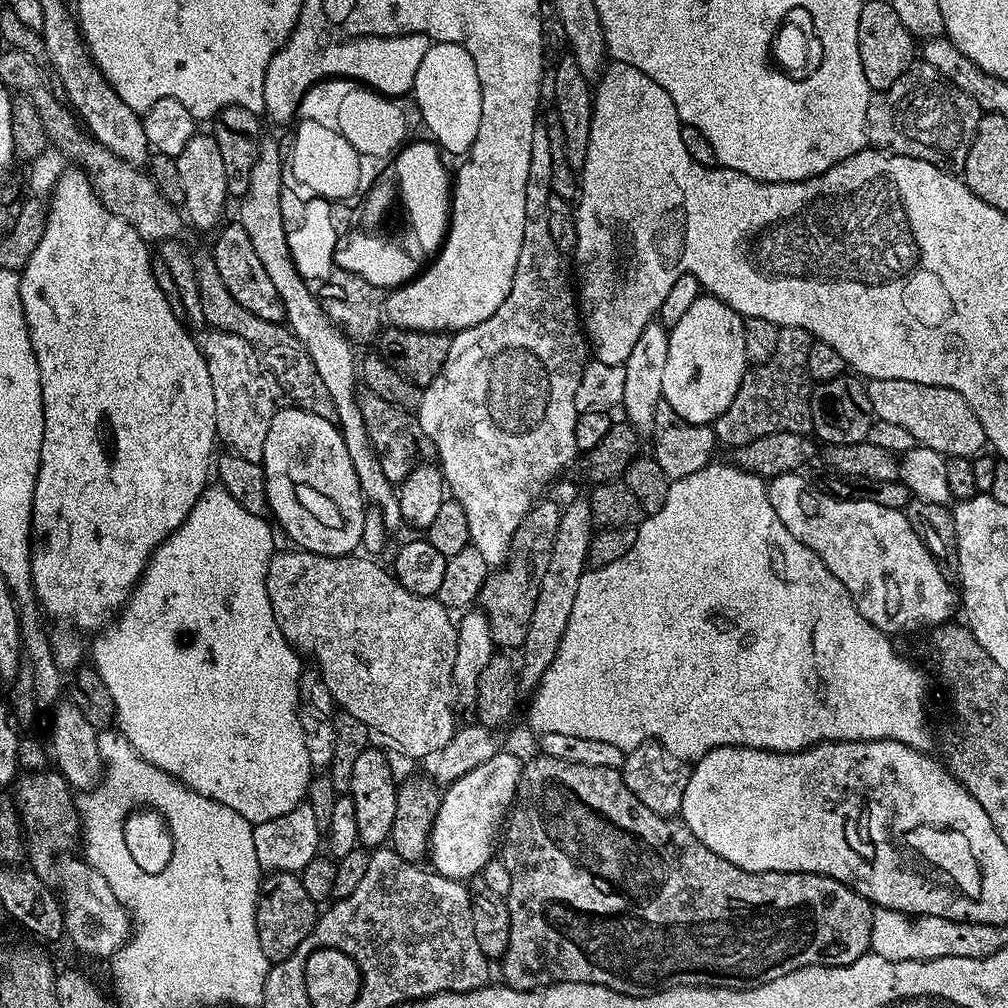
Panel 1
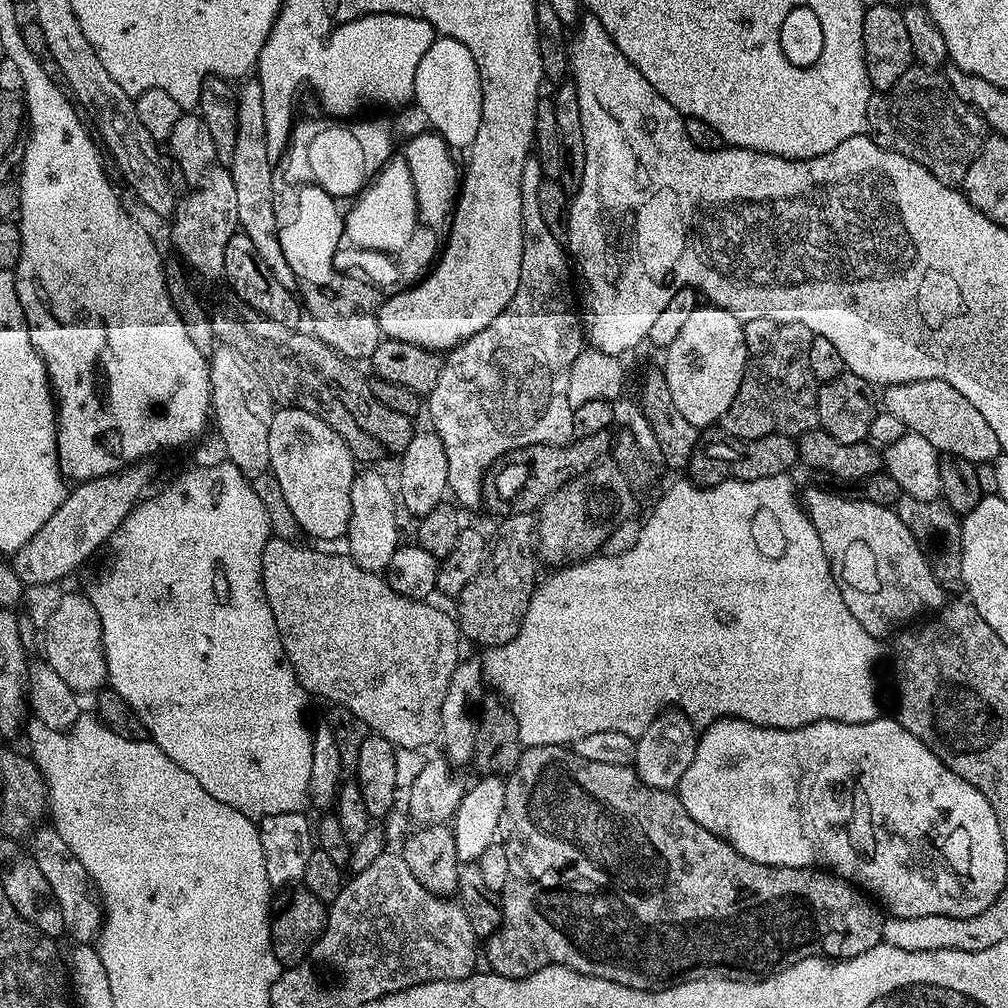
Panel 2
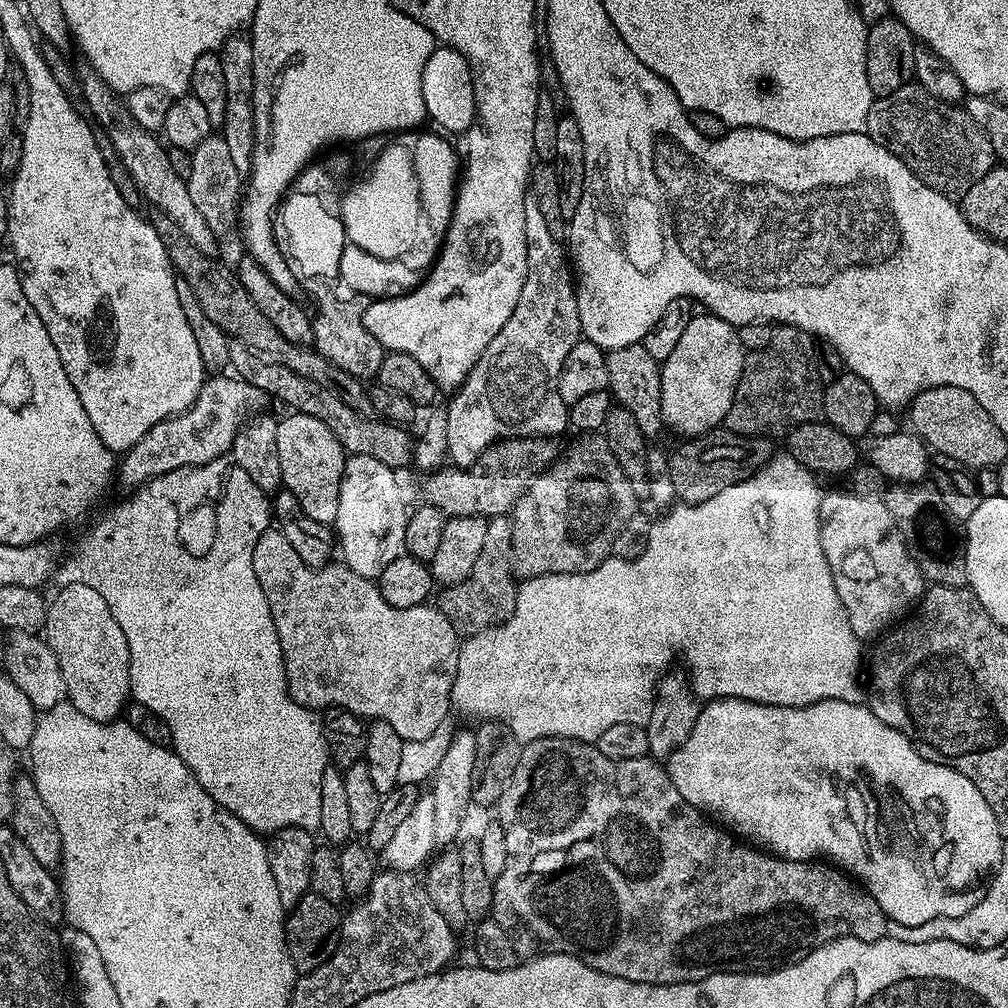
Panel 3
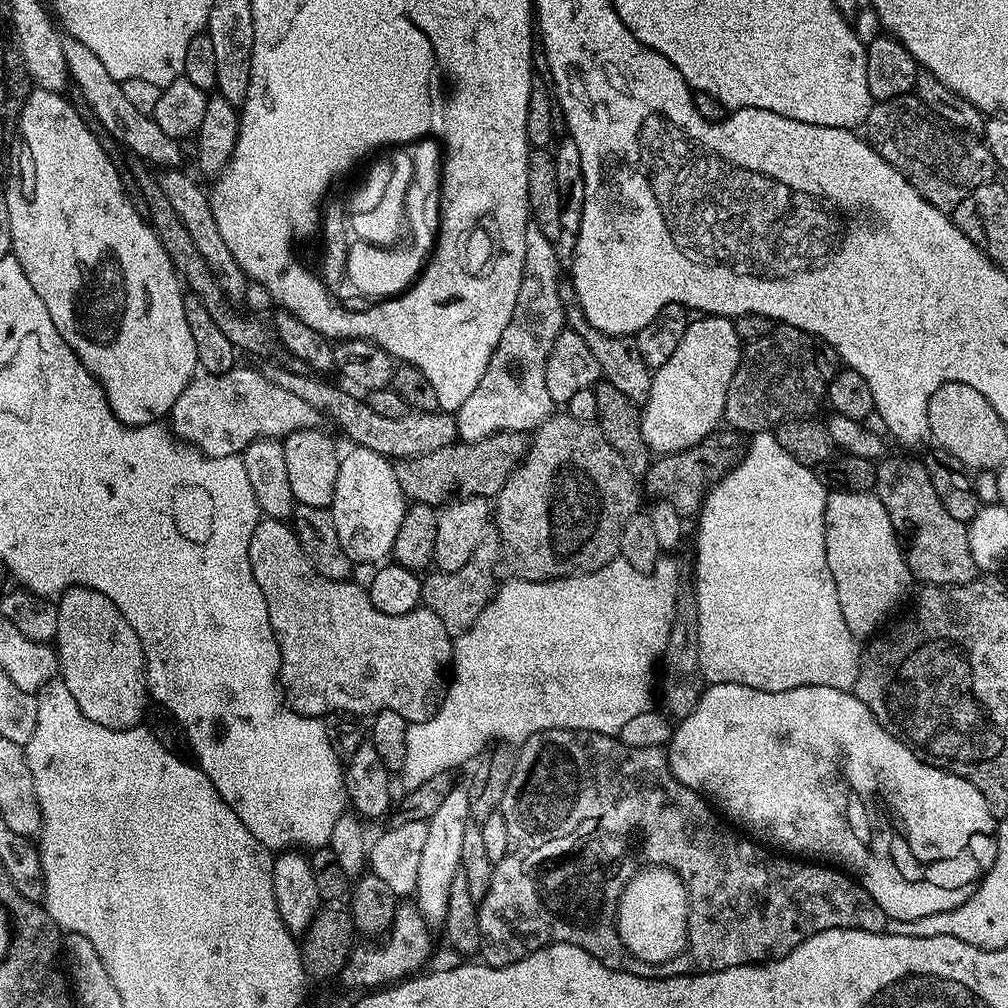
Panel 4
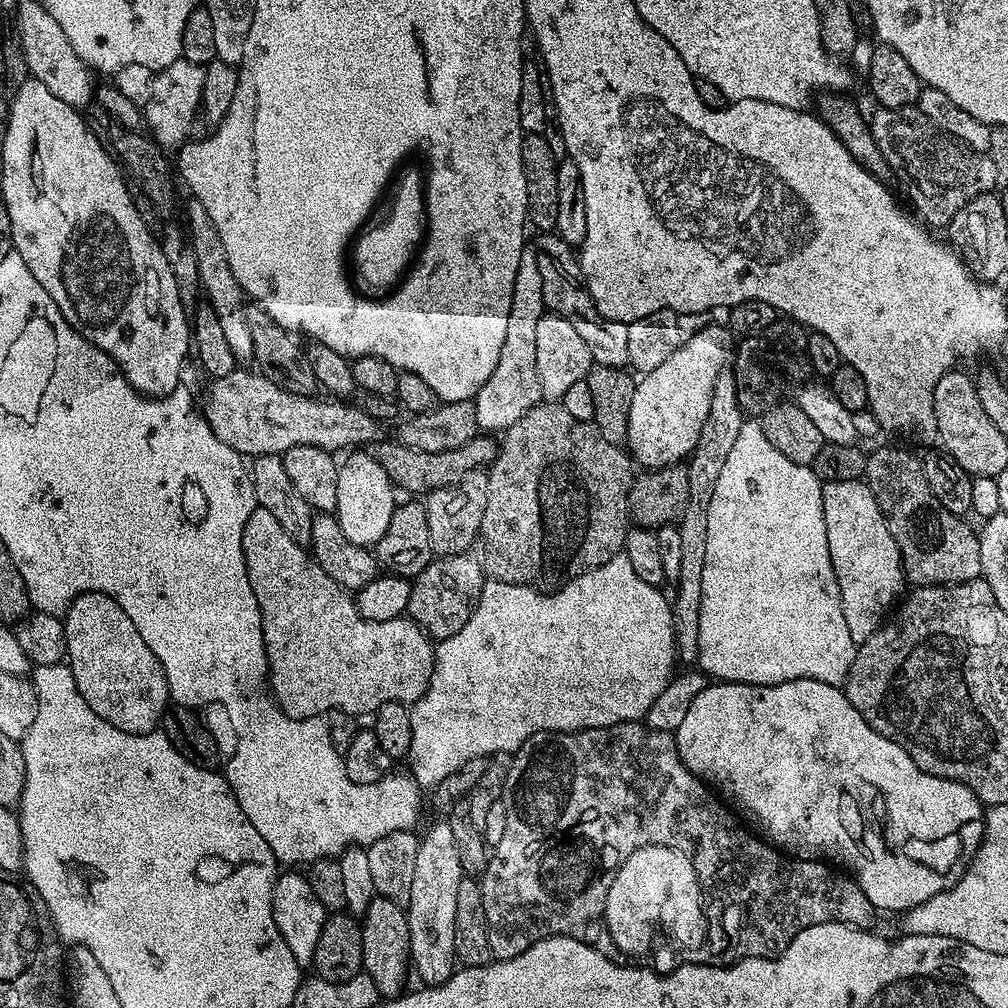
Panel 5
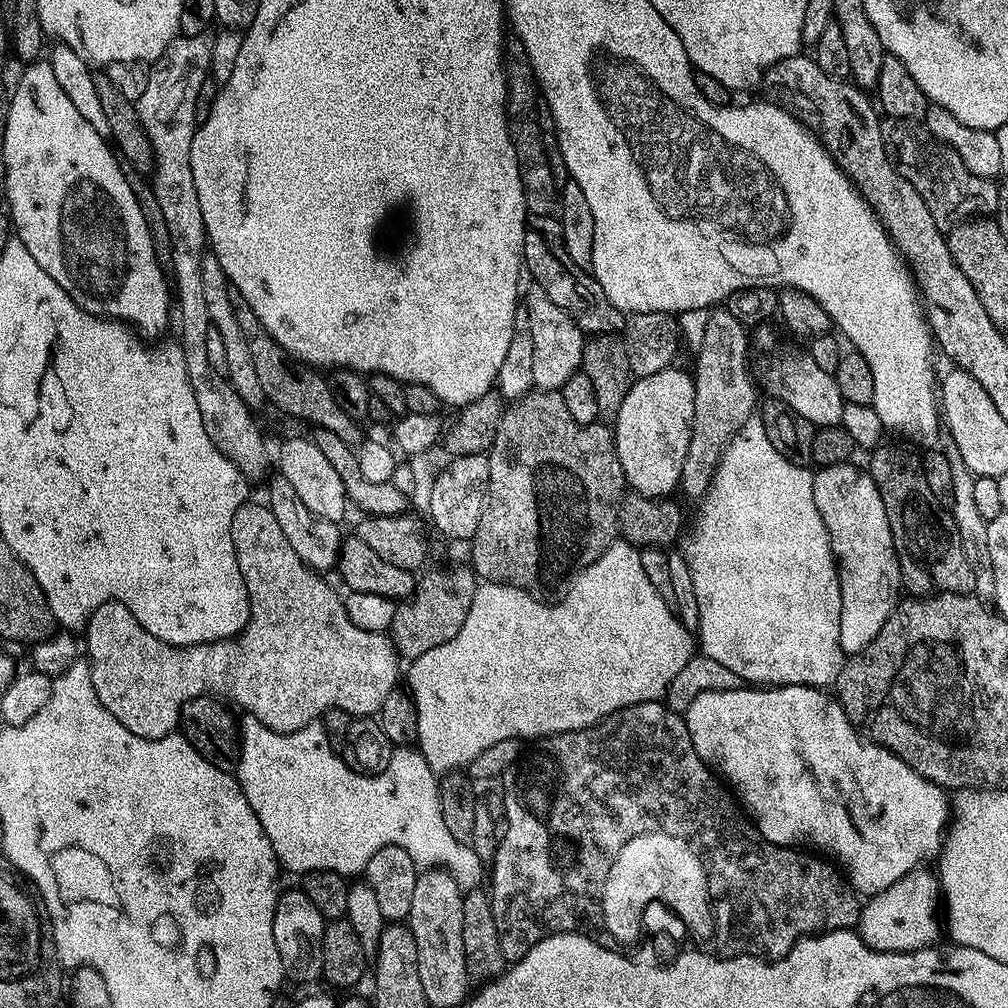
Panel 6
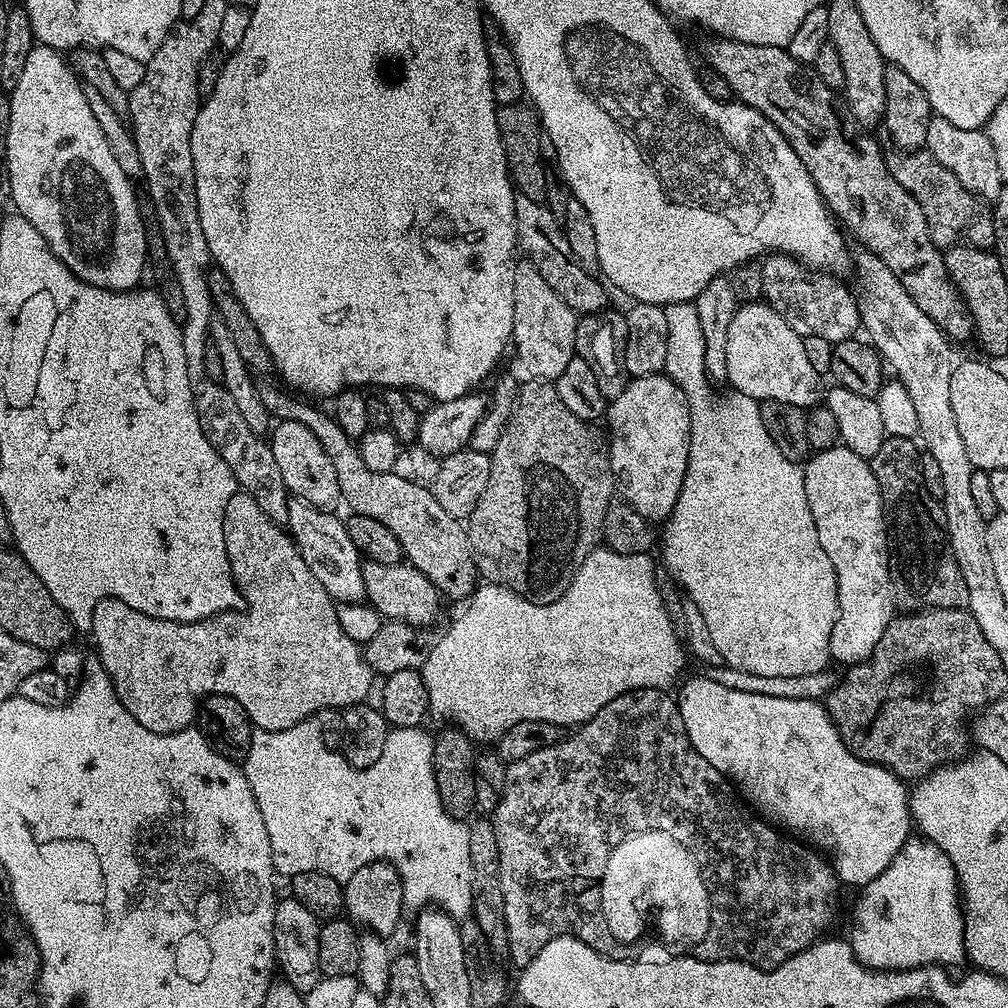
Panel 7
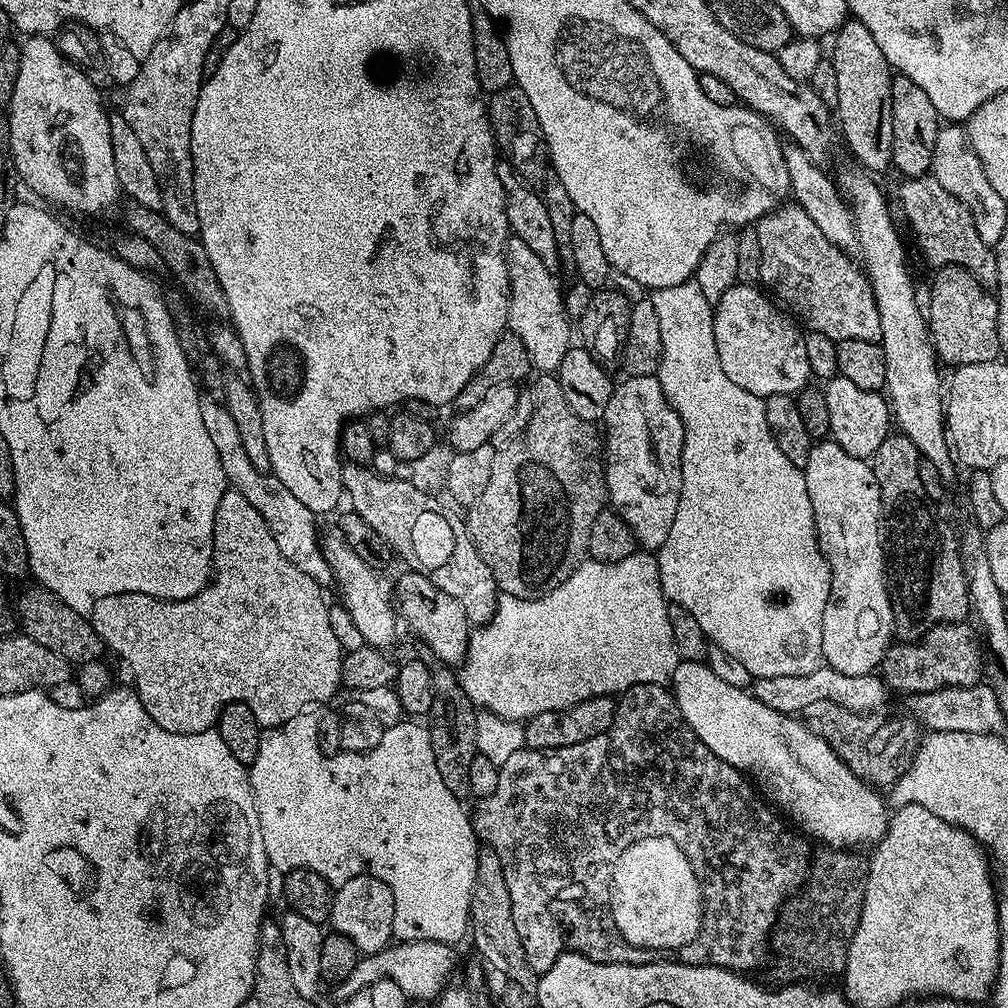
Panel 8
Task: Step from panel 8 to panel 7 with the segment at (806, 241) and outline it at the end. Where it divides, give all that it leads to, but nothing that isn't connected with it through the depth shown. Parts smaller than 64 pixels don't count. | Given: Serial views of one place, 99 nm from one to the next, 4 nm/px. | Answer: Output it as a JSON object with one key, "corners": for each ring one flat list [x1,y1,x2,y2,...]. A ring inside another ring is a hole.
{"corners":[[769,255,762,264,763,299,774,310,778,310,778,314,790,322,790,330,800,336,826,338,832,344,853,339,862,324,860,305,828,276,831,275,820,270,809,270,791,255]]}

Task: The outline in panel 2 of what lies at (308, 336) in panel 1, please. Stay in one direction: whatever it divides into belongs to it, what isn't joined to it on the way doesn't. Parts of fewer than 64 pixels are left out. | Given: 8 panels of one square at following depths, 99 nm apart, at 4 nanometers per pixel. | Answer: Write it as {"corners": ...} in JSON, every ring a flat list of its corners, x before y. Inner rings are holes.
{"corners":[[248,78,239,85,236,92,236,105,238,106,238,143,234,146,234,154,230,171,234,178,238,197,239,231,254,242,262,262,274,273,274,278,282,282,282,286,295,289,298,279,294,270,290,268,286,256,282,252,279,242,279,232,275,226,274,202,277,185,272,182,272,164,274,158,268,152,266,140,266,113,262,110,262,86,259,79]]}

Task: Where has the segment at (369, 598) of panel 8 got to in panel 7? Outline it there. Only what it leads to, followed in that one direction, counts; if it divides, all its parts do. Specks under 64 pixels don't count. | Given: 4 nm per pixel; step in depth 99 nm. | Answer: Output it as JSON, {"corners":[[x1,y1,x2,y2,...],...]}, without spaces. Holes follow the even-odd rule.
{"corners":[[289,499,286,531,302,554,302,562,306,562,310,574,314,574,318,582,322,582,326,594,330,594,333,600,342,604,359,604,366,596,365,561,354,546,354,538,350,538,347,523,328,512,331,511,305,500]]}

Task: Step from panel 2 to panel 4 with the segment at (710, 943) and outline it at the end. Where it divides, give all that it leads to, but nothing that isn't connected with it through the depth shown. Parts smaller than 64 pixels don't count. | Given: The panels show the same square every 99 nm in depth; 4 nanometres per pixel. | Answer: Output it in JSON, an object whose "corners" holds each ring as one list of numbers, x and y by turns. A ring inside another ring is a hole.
{"corners":[[565,728,539,732,524,744,519,745,513,776,506,786,504,797,501,798,499,810,505,815,506,829,509,830,509,848,505,857,494,864,490,890,486,890,486,898,479,901,478,904,480,910,478,914,478,930,480,931,478,956,483,963,489,964,491,968,510,966,514,962,526,958,530,953,537,952,539,948,545,948,551,944,573,944,601,960,610,970,629,972,635,976,652,976,653,965,632,956,616,932,613,931,612,908,616,908,616,892,620,892,620,884,624,884,624,876,628,876,628,872,632,872,632,864,636,864,636,860,664,860,664,864,673,864,674,870,680,868,681,881,691,897,686,949,688,960,677,958,671,961,671,971,676,974,721,972,743,964,767,964,782,959,786,954,795,950,807,936,812,936,822,930,853,928,854,930,883,933,888,926,889,919,882,910,882,906,878,906,878,902,874,902,874,898,870,898,870,894,866,894,862,885,849,878,843,871,832,866,821,866,816,862,805,862,800,858,789,858,787,855,777,854,765,847,763,843,741,834,731,823,721,819,717,809,705,797,682,786,682,782,678,782,678,778,674,778,668,765,668,753,664,748,626,746,616,736,607,736,601,732,579,732]]}

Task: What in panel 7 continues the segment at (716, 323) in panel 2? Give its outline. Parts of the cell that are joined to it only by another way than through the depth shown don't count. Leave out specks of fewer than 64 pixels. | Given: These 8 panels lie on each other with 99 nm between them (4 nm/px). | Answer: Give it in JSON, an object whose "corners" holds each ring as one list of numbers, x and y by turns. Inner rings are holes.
{"corners":[[637,376,607,405,608,457,623,503,649,522,667,521,686,478,690,450,690,406,680,387,667,376]]}

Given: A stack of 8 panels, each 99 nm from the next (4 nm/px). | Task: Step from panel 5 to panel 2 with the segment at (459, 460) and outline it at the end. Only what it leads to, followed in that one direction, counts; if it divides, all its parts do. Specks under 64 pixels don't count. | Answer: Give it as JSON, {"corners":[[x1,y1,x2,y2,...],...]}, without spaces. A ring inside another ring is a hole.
{"corners":[[606,431,581,436,570,444,535,444,529,448,520,448,491,473,484,485,483,503,486,508,488,504,490,511,500,512,501,517,517,512,535,513,559,488,601,463,611,453,613,439,613,433]]}

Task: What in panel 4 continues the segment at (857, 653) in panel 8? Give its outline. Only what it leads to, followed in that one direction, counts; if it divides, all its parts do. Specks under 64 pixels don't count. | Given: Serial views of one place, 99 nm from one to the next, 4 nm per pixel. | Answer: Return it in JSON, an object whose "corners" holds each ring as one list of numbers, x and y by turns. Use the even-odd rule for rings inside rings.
{"corners":[[829,491,824,537,826,562,830,566,830,574,834,574,842,618,846,618,846,626,850,626,853,636,871,637,877,631,875,628,907,594,908,587,914,584,900,537,890,522,890,514,886,514,886,506,882,506,880,499,872,492]]}

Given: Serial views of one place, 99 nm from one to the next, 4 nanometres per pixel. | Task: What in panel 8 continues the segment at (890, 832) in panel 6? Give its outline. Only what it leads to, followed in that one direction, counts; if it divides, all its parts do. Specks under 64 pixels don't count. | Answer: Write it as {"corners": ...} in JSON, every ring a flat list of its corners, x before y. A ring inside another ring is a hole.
{"corners":[[680,660,670,691,678,710,682,710,682,718,700,741,722,762,734,766,757,785,760,783,768,791,767,799,789,821,792,819,801,833,825,840,832,850,860,850,863,844,874,846,884,837,890,808,886,800,884,805,880,797,883,795,873,785,859,780,803,719,783,716,758,702,751,691,722,682,704,660]]}

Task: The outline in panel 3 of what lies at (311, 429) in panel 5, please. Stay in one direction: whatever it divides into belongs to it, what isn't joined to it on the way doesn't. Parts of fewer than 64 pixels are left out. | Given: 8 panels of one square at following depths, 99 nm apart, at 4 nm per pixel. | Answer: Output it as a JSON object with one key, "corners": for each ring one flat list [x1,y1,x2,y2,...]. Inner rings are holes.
{"corners":[[216,374,205,379,198,398,184,412,169,420,158,422,143,438,127,452,118,464,118,480,135,490,156,476,170,470,190,468,193,464,209,464,227,457,240,429,253,414,259,413,266,403,262,390,246,383,232,374]]}

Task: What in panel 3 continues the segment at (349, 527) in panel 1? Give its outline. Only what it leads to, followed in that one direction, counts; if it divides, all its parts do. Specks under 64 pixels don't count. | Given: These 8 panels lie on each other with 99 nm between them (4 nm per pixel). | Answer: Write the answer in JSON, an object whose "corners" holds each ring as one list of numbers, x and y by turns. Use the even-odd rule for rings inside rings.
{"corners":[[288,414,276,425,278,434,278,463,282,466,282,485,302,506,314,522,332,526,335,515,338,514,339,487,342,486,342,476,346,453,344,448,330,434,318,418,310,418,299,414]]}

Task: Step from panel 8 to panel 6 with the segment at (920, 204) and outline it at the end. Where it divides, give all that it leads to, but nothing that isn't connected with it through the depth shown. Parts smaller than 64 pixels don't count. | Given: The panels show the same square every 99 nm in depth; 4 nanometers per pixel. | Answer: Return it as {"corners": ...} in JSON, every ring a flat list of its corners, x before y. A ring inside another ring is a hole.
{"corners":[[889,116,881,119,882,142,896,170,922,194,930,218,941,230,951,230,969,218,988,218,995,213,1000,201,996,180,987,180,966,168,966,162,950,145,939,140,923,123]]}

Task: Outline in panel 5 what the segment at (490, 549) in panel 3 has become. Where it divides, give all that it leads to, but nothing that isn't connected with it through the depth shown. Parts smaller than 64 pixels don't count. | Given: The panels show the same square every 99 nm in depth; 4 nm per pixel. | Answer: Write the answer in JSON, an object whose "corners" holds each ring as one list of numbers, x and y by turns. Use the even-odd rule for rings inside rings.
{"corners":[[479,555,441,556,434,558,422,570,422,574,412,580,410,606,407,615,415,620,433,641,439,642,458,634,470,618,472,608,484,589,486,573]]}

